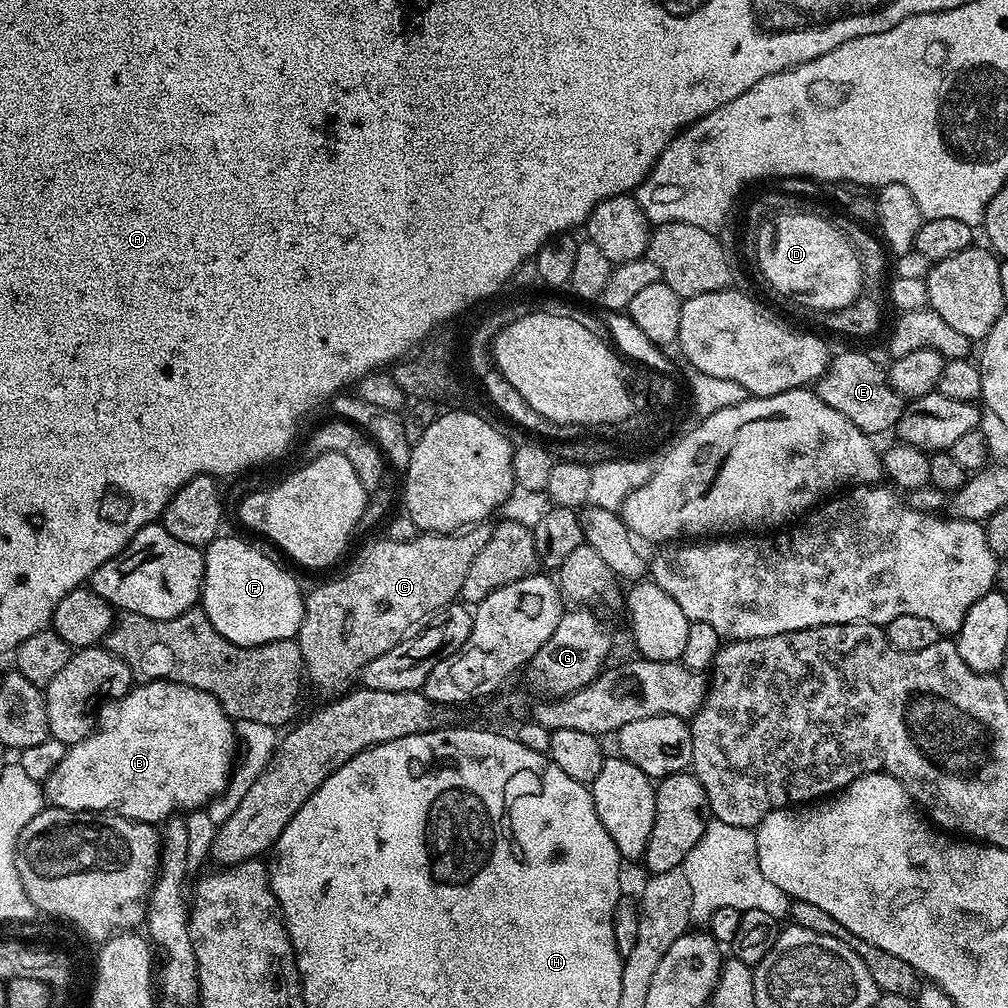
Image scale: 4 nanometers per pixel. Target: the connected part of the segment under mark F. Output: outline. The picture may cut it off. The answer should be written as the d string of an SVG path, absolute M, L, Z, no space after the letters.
M220 534L204 553L202 607L210 626L230 642L243 648L290 640L299 633L304 617L305 593L280 564L236 536Z

